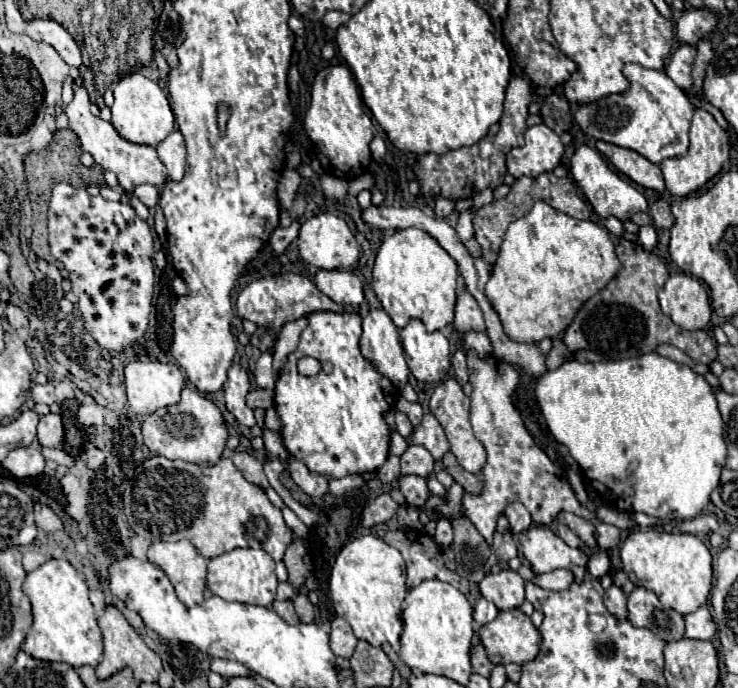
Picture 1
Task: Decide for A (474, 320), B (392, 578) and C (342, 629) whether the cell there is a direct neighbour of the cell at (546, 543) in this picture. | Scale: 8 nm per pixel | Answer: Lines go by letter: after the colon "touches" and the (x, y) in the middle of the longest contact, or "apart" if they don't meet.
A: apart
B: apart
C: apart

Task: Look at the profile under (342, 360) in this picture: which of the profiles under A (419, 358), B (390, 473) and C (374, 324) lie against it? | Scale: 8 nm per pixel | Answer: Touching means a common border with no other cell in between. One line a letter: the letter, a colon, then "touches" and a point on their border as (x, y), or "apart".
A: apart
B: touches (382, 465)
C: touches (372, 361)

